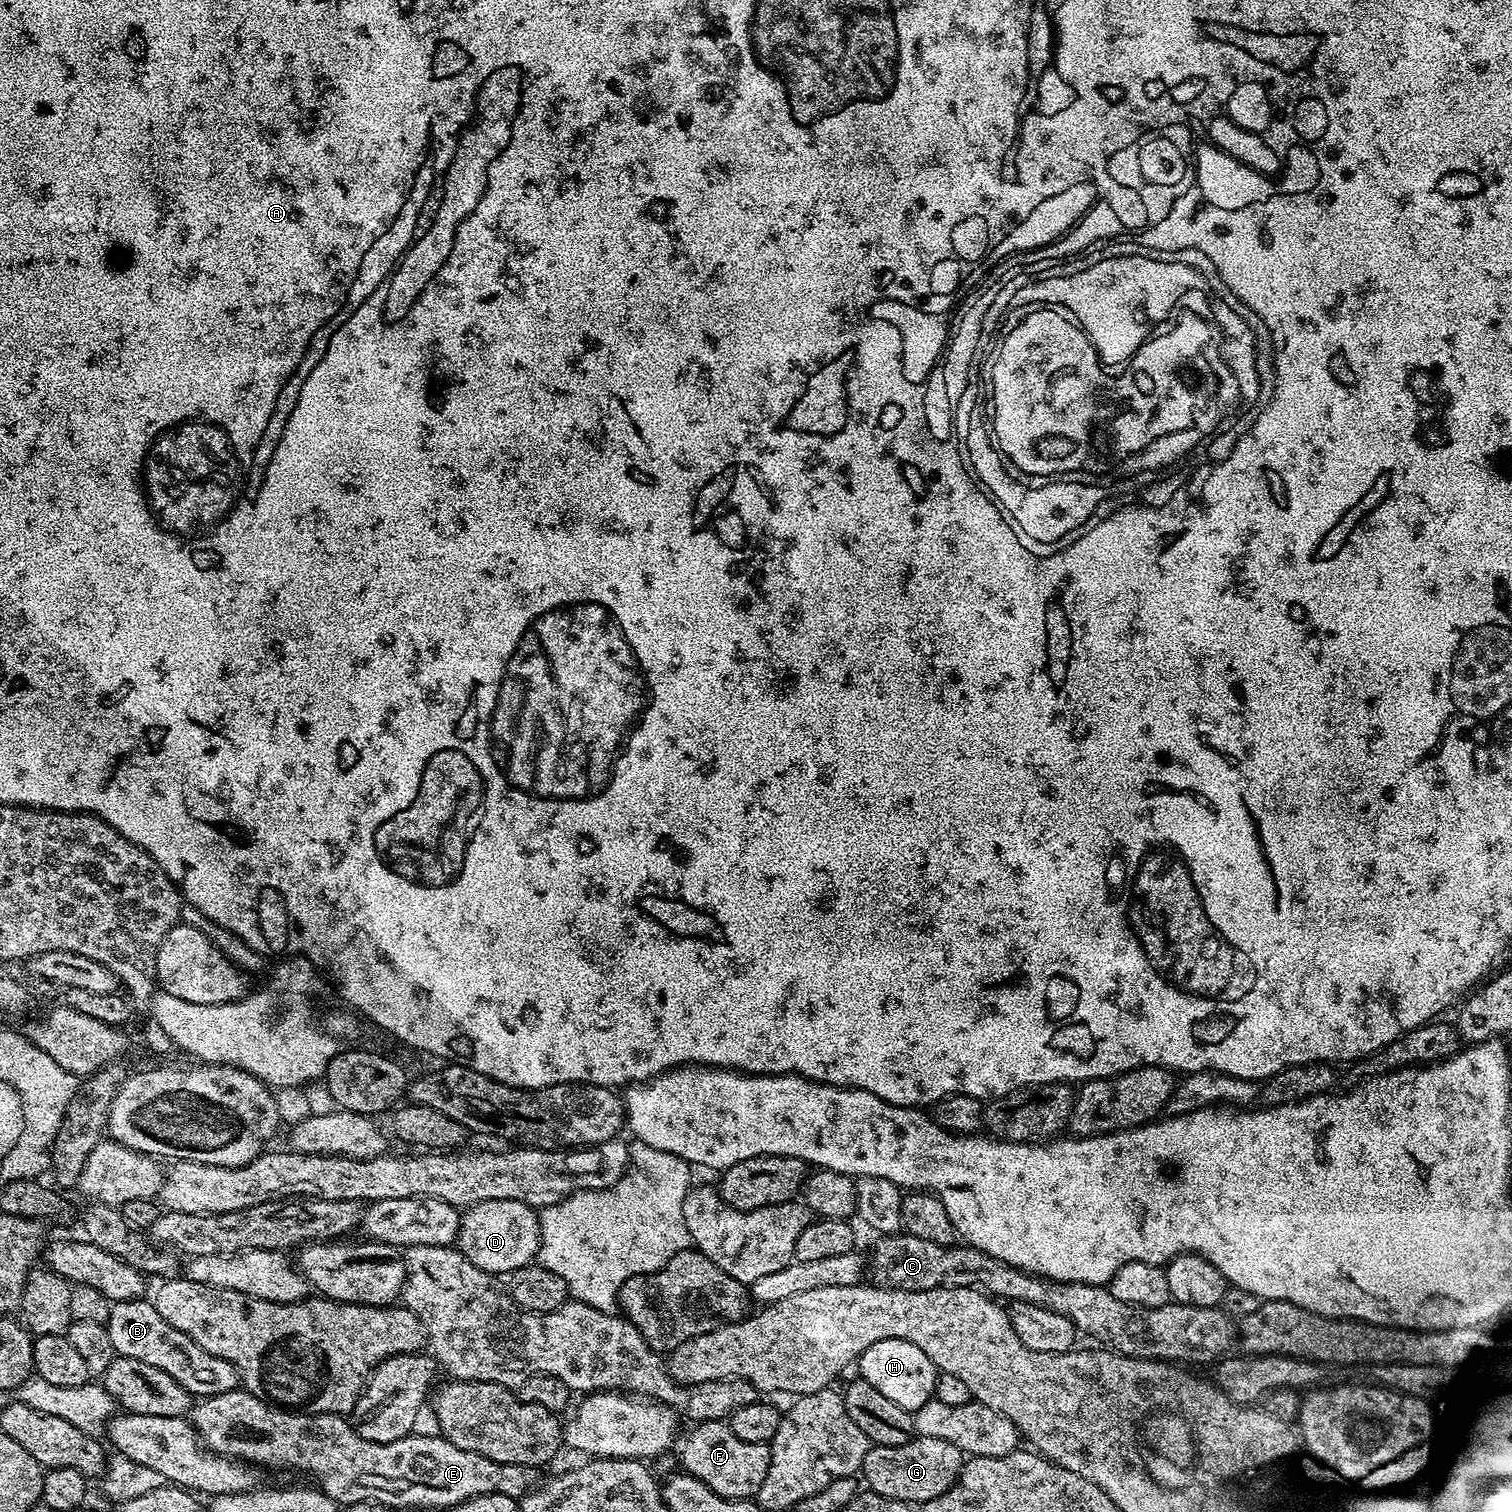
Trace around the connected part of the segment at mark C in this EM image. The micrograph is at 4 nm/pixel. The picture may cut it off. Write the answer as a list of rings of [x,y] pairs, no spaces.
[[[884,1234],[877,1240],[880,1241],[872,1248],[872,1260],[870,1256],[870,1280],[872,1276],[873,1285],[911,1292],[931,1288],[978,1288],[1004,1302],[1030,1302],[1068,1316],[1072,1325],[1083,1335],[1085,1332],[1093,1336],[1097,1345],[1119,1352],[1121,1356],[1188,1362],[1184,1360],[1192,1360],[1195,1356],[1219,1357],[1238,1340],[1238,1328],[1233,1317],[1220,1306],[1207,1308],[1169,1302],[1143,1308],[1114,1298],[1105,1285],[1062,1282],[1034,1276],[977,1248],[926,1242],[926,1238],[914,1238],[907,1234]]]

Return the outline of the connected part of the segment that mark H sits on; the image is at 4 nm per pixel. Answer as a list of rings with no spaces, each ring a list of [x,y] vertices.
[[[886,1338],[874,1342],[860,1355],[858,1361],[859,1379],[870,1382],[874,1390],[879,1390],[894,1406],[902,1406],[902,1410],[914,1413],[922,1407],[927,1400],[933,1399],[936,1394],[936,1377],[938,1370],[914,1342],[906,1342],[898,1338]]]

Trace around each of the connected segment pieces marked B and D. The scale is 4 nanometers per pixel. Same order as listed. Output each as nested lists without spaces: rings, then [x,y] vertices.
[[[151,1299],[115,1301],[107,1326],[116,1355],[138,1358],[149,1366],[158,1366],[158,1370],[166,1370],[166,1374],[170,1374],[170,1378],[174,1378],[174,1382],[178,1382],[178,1386],[182,1386],[194,1398],[234,1392],[241,1383],[240,1373],[234,1364],[202,1350],[198,1342],[182,1334],[182,1330],[170,1326],[170,1322],[158,1314]]]
[[[517,1200],[478,1202],[463,1209],[458,1250],[470,1258],[478,1270],[493,1274],[507,1274],[533,1263],[540,1251],[540,1218],[537,1209]]]

